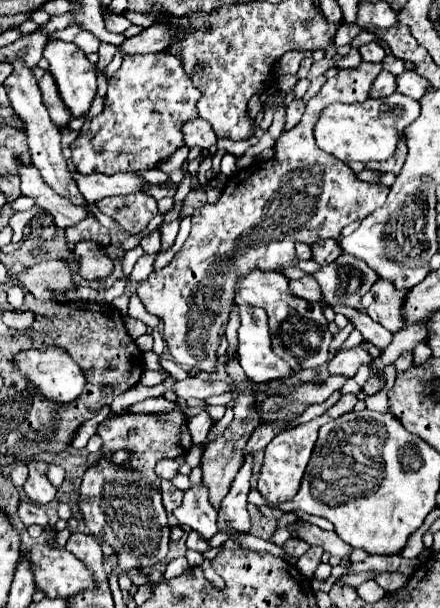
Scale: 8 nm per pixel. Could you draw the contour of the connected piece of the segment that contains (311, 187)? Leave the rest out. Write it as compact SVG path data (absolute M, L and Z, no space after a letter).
M360 63L354 69L340 69L336 77L328 79L322 85L320 93L306 103L302 121L276 139L274 159L256 161L252 163L252 167L236 171L224 187L218 203L206 203L192 215L190 237L176 253L176 257L166 267L152 271L148 279L138 283L138 297L142 299L144 307L164 321L164 339L176 363L184 363L206 373L212 373L216 369L216 349L226 333L230 311L236 305L236 277L244 277L244 273L250 273L252 269L280 271L286 267L296 267L296 243L314 245L314 241L320 239L338 239L340 231L346 225L350 225L352 221L362 221L374 209L384 205L388 195L386 185L370 185L366 181L360 181L344 161L336 161L336 157L324 153L312 137L312 129L320 119L324 107L328 107L330 103L366 101L370 97L370 87L380 71L382 63Z

